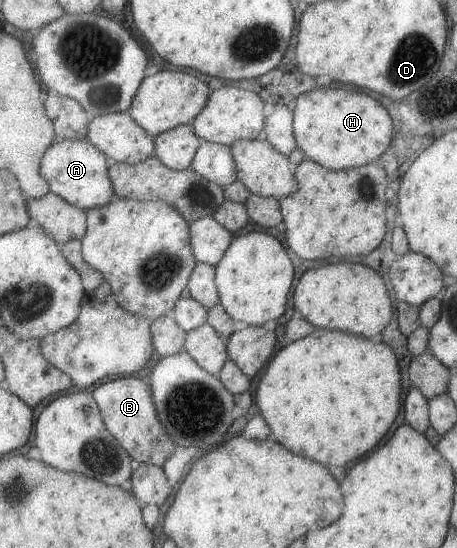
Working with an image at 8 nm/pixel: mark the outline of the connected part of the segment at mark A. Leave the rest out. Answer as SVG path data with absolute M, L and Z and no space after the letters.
M57 140L42 159L41 173L49 182L50 191L60 195L75 207L89 211L117 201L109 168L111 159L89 140Z

